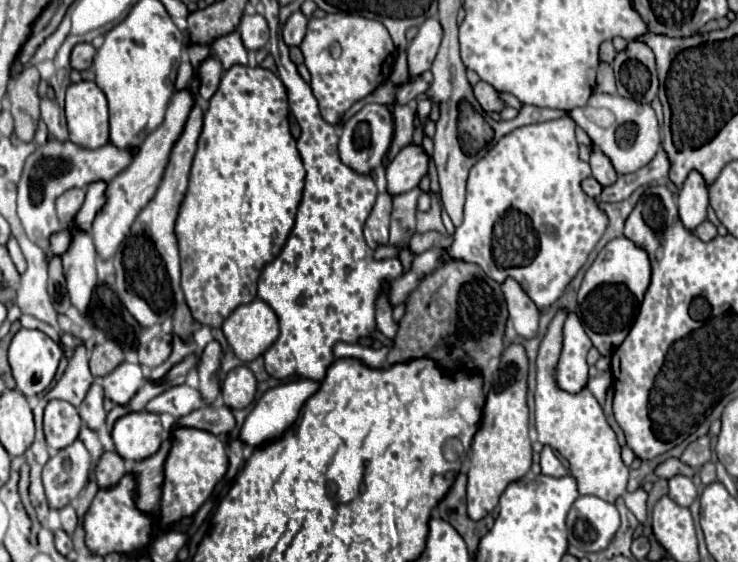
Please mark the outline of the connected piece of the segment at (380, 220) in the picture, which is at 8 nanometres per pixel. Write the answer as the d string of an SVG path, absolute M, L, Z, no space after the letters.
M378 193L376 203L366 219L364 237L370 249L388 243L388 227L390 227L390 211L392 211L392 197L388 193Z

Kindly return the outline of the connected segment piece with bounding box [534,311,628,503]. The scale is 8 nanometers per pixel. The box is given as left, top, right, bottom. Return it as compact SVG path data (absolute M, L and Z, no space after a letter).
M558 311L538 351L538 387L534 395L538 441L542 445L550 445L570 463L570 473L576 477L580 495L596 495L608 503L616 503L616 499L626 493L628 483L628 467L620 459L620 445L616 443L616 435L608 425L596 397L588 389L582 389L580 393L568 393L562 391L556 383L556 363L562 351L564 319L566 311Z

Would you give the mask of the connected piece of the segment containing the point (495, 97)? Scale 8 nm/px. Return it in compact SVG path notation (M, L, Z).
M480 81L478 85L474 85L474 95L476 95L476 99L480 101L482 109L488 111L488 113L492 113L492 111L502 111L502 109L506 107L506 103L500 99L498 91L496 91L492 85L484 83L484 81Z

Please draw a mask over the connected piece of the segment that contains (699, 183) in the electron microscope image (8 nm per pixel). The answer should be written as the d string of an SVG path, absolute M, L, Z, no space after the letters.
M692 171L678 195L678 211L684 227L694 231L706 219L708 211L708 189L704 177L698 171Z

